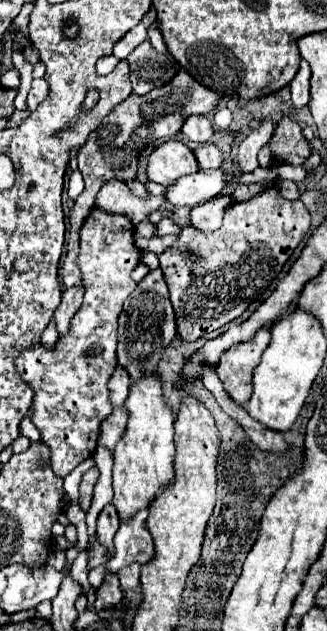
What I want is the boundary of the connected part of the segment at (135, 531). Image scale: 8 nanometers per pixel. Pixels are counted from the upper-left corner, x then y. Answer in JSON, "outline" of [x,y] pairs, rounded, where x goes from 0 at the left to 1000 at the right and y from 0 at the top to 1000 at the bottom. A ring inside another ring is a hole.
{"outline":[[[431,808],[394,827],[370,827],[370,834],[352,846],[352,856],[346,856],[358,878],[333,891],[321,891],[269,908],[278,929],[297,933],[324,906],[358,910],[376,897],[401,897],[413,891],[437,897],[437,894],[462,891],[462,884],[474,884],[474,859],[462,856],[462,843],[450,840],[450,830],[443,830],[450,815],[456,815],[450,808]]]}

